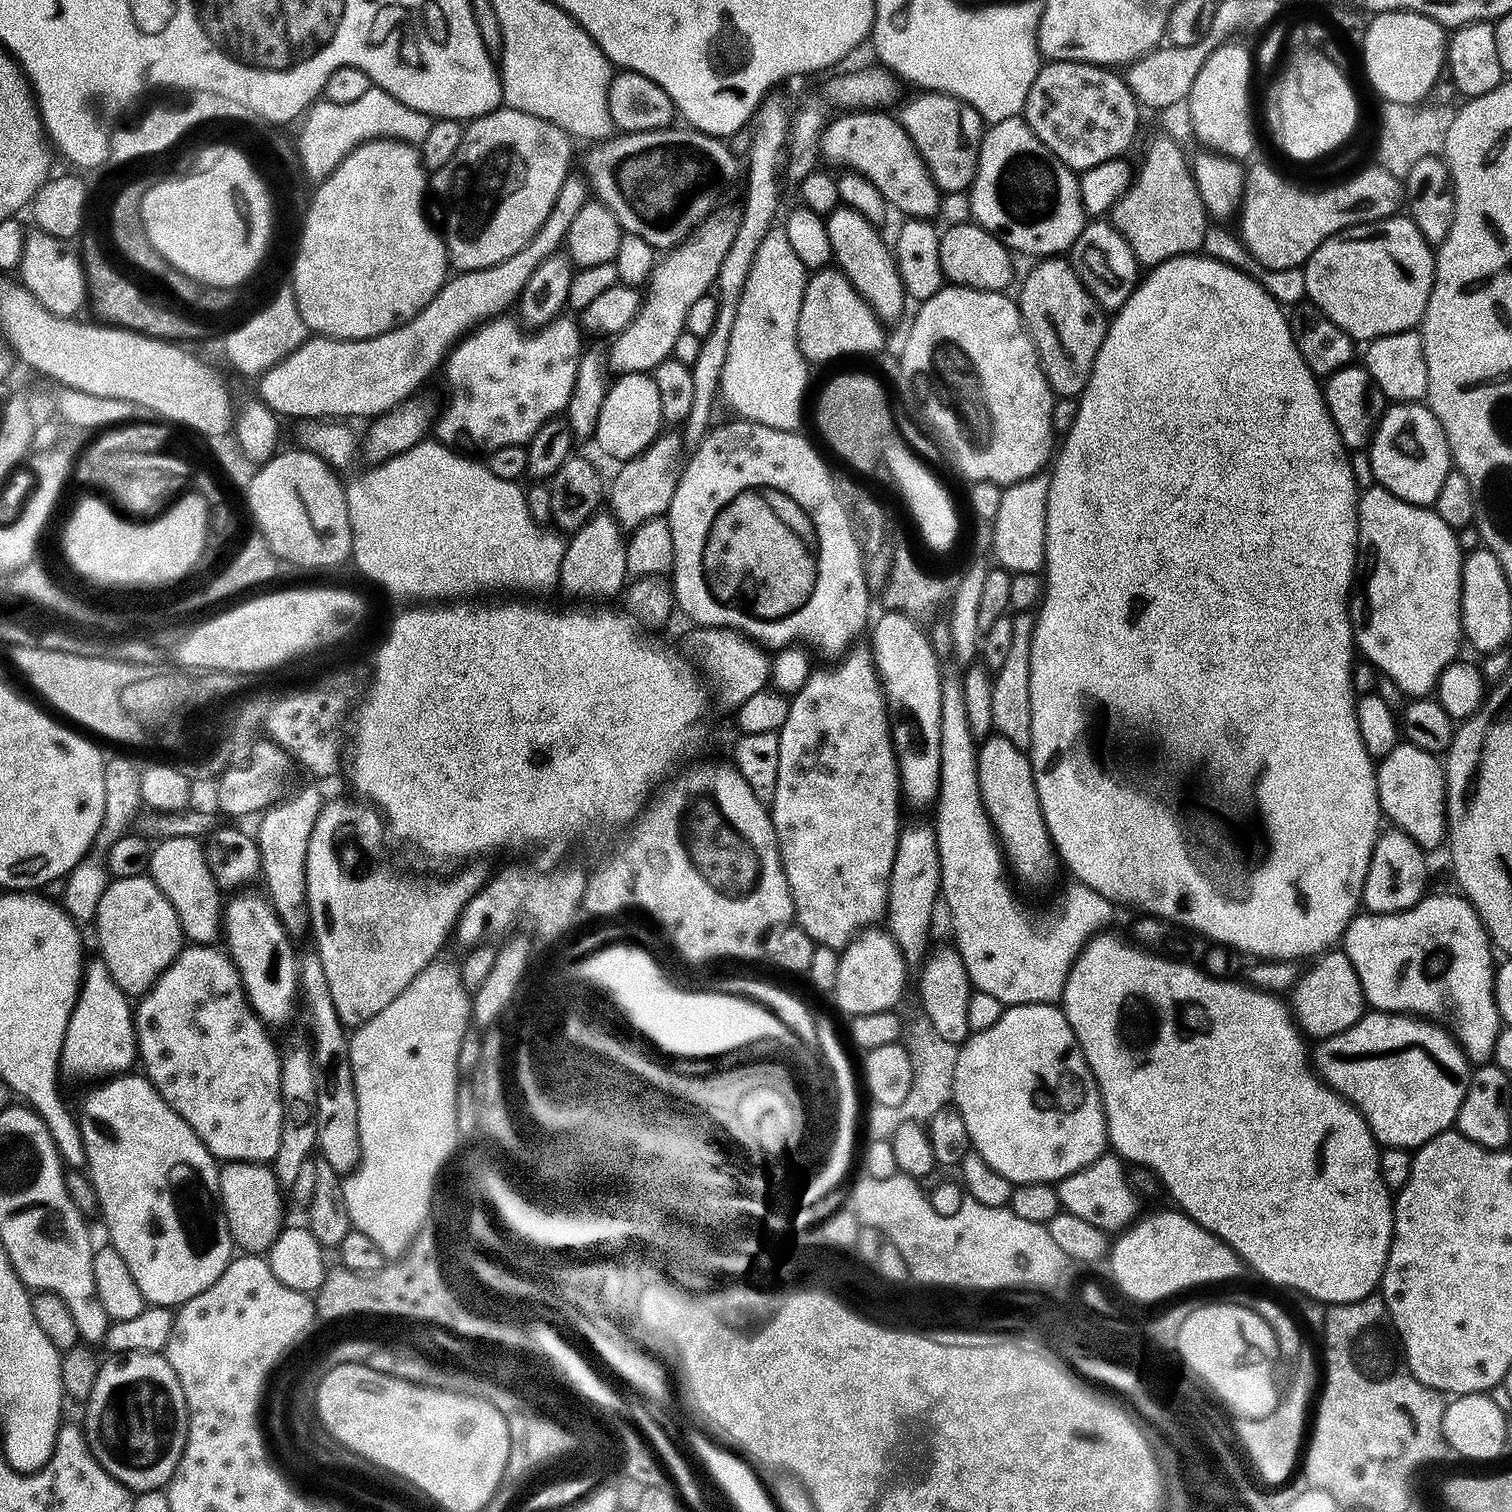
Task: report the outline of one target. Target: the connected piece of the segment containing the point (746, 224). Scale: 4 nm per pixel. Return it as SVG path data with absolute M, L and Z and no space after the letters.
M773 90L760 101L759 108L756 109L755 116L750 121L752 128L752 141L748 144L748 164L746 160L746 176L748 172L748 189L744 192L744 206L740 213L740 225L734 242L730 243L730 250L726 251L726 256L722 259L721 269L718 270L715 280L714 292L718 297L718 318L714 320L714 330L706 334L700 341L698 358L691 364L694 374L694 402L690 405L690 414L684 419L682 425L682 435L685 449L695 450L704 437L708 435L713 427L712 407L718 404L718 393L720 390L720 379L722 370L726 366L726 350L730 350L730 330L734 330L734 318L738 314L738 304L742 298L742 290L746 286L746 280L750 278L750 266L754 262L754 256L758 254L758 246L762 246L762 240L766 234L777 223L776 211L780 208L780 180L782 184L782 173L786 168L786 149L788 146L788 127L792 125L793 109L788 108L788 100L780 93L780 90Z

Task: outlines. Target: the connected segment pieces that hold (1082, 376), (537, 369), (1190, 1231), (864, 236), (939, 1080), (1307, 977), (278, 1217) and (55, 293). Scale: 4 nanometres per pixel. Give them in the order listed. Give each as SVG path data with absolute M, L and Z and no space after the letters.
M1044 258L1033 264L1036 265L1020 284L1020 317L1032 337L1032 344L1036 347L1044 376L1053 393L1060 398L1076 398L1084 391L1094 370L1094 358L1098 358L1110 320L1067 259Z
M501 314L493 319L484 321L483 324L473 328L464 339L457 340L456 347L448 353L446 369L448 368L448 388L452 393L448 396L448 409L441 416L439 413L434 420L434 436L440 443L449 446L461 446L460 444L472 443L474 447L481 448L481 453L484 454L498 450L502 446L527 445L528 441L534 438L534 434L538 434L538 430L546 421L559 417L567 409L572 397L572 391L574 390L574 382L576 381L582 355L582 347L580 348L581 325L575 319L572 319L572 321L564 320L565 318L557 318L550 321L549 324L545 324L543 328L525 330L515 319L512 321L510 317L511 315Z
M1179 1210L1141 1215L1111 1241L1106 1265L1112 1271L1115 1287L1125 1297L1141 1305L1155 1300L1167 1301L1175 1292L1199 1284L1220 1284L1246 1272L1240 1255L1227 1242L1208 1232Z
M839 206L826 216L828 233L830 234L830 246L832 247L832 258L835 267L844 273L852 285L858 290L858 294L862 294L862 298L874 310L874 314L881 322L889 322L888 320L896 320L904 312L904 300L906 301L906 293L902 286L902 278L898 274L898 266L896 265L896 257L893 249L886 241L880 237L880 232L875 223L866 218L862 218L862 214L858 214L858 210Z
M923 1018L917 1020L913 1025L909 1025L906 1034L906 1047L911 1056L914 1079L911 1082L910 1092L898 1112L903 1119L926 1124L934 1114L953 1101L954 1070L957 1069L960 1050L959 1045L946 1042L944 1038L939 1037L927 1020Z
M1343 950L1325 951L1316 962L1292 988L1290 1007L1300 1031L1305 1037L1312 1039L1313 1036L1313 1041L1319 1042L1354 1026L1366 1011L1366 1001L1354 962L1350 962Z
M233 1160L220 1168L220 1207L228 1223L228 1233L237 1249L248 1254L264 1254L285 1227L282 1189L268 1164Z
M33 229L25 235L23 244L23 254L20 259L18 275L24 288L30 290L38 302L47 308L48 312L56 316L65 318L73 317L80 308L83 309L87 299L87 284L84 280L83 265L79 255L76 255L68 248L70 247L65 241L58 239L56 236L48 235L40 229Z

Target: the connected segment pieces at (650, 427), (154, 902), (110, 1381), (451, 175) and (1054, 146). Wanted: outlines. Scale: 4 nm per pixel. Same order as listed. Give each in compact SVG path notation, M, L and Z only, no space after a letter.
M647 372L617 375L604 395L594 440L595 443L600 443L601 450L606 455L613 456L616 462L632 460L656 441L664 423L662 401L658 398L658 386L654 386L652 375Z
M148 874L113 879L98 902L94 927L100 943L99 959L129 998L139 998L149 992L186 944L174 906L170 906L166 894L158 890Z
M117 1352L107 1358L109 1360L105 1359L101 1363L98 1378L94 1378L93 1390L90 1391L86 1403L83 1405L85 1408L82 1427L84 1436L88 1440L88 1450L91 1452L92 1457L100 1463L102 1470L106 1470L106 1474L110 1474L118 1482L122 1482L122 1486L126 1486L129 1492L139 1494L163 1489L176 1472L176 1467L182 1458L182 1450L186 1446L186 1438L188 1437L188 1407L186 1406L186 1394L182 1394L182 1382L178 1382L178 1374L174 1374L168 1359L159 1352Z
M507 106L467 121L462 142L458 150L454 150L454 158L430 176L431 187L433 184L444 199L442 239L448 251L448 263L453 269L473 272L498 266L498 262L506 262L510 254L518 254L518 250L538 234L542 222L550 218L562 182L566 182L573 171L572 144L573 137L558 126Z
M1077 60L1045 63L1026 94L1022 118L1032 133L1063 164L1079 174L1107 160L1118 160L1136 140L1136 95L1119 71Z

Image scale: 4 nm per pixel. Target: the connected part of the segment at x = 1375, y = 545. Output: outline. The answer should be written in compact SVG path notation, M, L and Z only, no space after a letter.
M1371 486L1372 488L1368 488L1359 493L1357 502L1356 502L1356 546L1358 549L1358 583L1354 588L1354 595L1350 600L1350 615L1352 618L1352 634L1354 637L1355 647L1358 649L1359 655L1363 657L1363 659L1368 660L1373 666L1376 667L1377 673L1389 676L1393 682L1395 682L1398 687L1400 687L1405 697L1408 698L1424 698L1429 694L1435 693L1436 683L1438 682L1438 678L1442 674L1442 670L1446 670L1446 666L1450 666L1452 661L1457 659L1461 655L1460 652L1460 644L1462 645L1462 625L1460 622L1460 571L1462 570L1462 566L1464 565L1464 556L1462 555L1461 548L1459 546L1459 538L1457 536L1457 529L1451 528L1450 526L1446 526L1446 522L1442 522L1442 518L1438 518L1438 514L1431 507L1425 506L1423 504L1411 504L1410 502L1406 502L1402 498L1398 498L1394 494L1390 494L1390 490L1386 490L1385 488L1379 486Z

